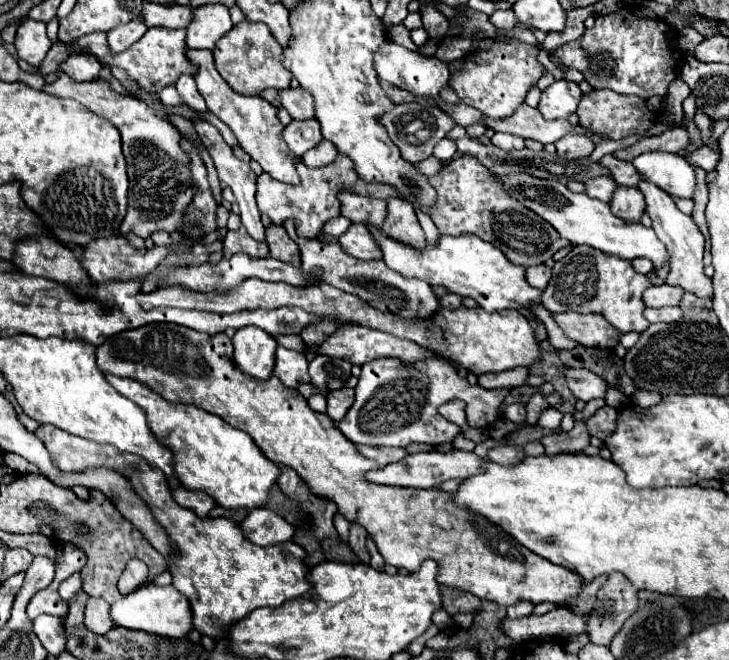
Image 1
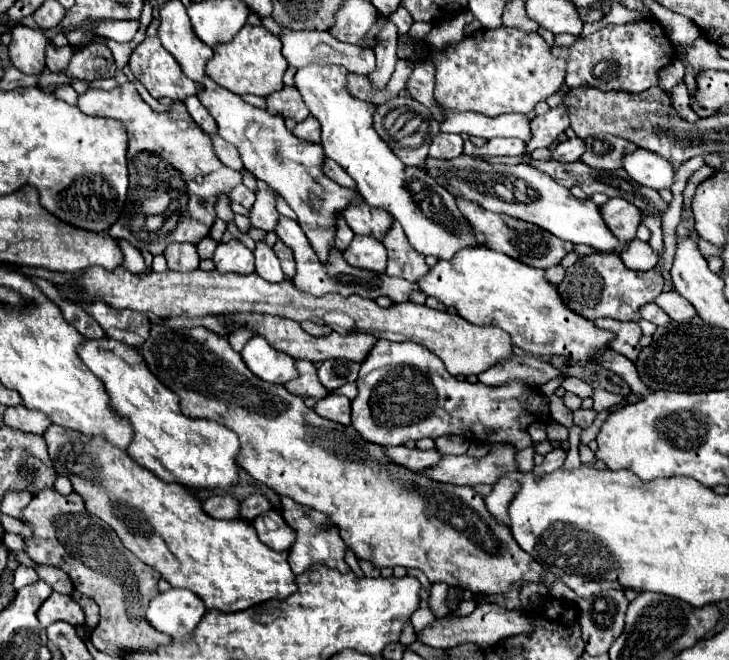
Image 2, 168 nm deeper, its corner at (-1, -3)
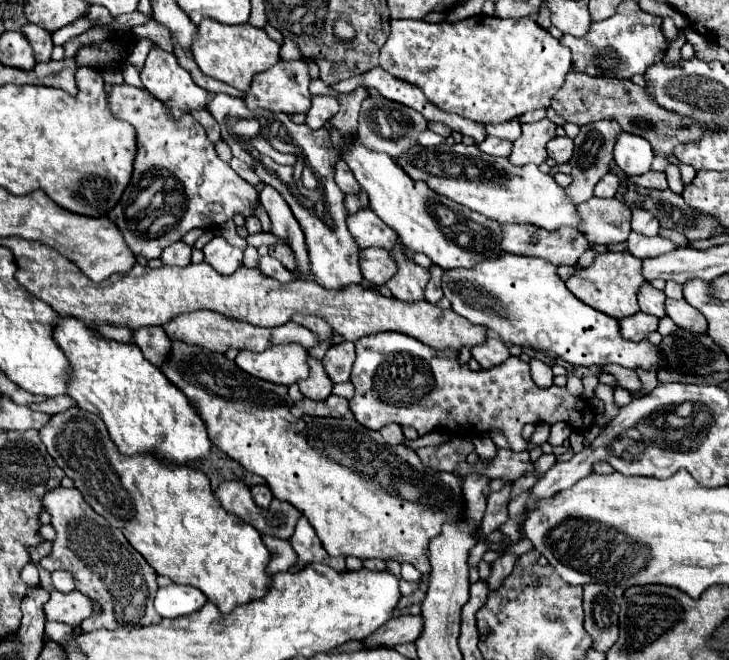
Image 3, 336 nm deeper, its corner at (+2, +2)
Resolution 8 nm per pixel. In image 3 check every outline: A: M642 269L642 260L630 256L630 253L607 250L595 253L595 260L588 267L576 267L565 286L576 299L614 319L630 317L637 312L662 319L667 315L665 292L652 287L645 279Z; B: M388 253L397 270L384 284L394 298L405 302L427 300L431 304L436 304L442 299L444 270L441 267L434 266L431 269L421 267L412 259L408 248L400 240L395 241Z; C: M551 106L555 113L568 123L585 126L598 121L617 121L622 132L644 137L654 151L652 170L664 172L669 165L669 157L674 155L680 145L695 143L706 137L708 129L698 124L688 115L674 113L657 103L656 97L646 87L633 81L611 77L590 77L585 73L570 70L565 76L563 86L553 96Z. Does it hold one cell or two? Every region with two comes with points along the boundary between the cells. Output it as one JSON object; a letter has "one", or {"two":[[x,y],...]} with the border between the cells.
{"A":{"two":[[646,282],[640,287],[637,294],[637,303],[640,311]]},"B":{"two":[[430,269],[430,276],[423,290],[424,299]]},"C":"one"}

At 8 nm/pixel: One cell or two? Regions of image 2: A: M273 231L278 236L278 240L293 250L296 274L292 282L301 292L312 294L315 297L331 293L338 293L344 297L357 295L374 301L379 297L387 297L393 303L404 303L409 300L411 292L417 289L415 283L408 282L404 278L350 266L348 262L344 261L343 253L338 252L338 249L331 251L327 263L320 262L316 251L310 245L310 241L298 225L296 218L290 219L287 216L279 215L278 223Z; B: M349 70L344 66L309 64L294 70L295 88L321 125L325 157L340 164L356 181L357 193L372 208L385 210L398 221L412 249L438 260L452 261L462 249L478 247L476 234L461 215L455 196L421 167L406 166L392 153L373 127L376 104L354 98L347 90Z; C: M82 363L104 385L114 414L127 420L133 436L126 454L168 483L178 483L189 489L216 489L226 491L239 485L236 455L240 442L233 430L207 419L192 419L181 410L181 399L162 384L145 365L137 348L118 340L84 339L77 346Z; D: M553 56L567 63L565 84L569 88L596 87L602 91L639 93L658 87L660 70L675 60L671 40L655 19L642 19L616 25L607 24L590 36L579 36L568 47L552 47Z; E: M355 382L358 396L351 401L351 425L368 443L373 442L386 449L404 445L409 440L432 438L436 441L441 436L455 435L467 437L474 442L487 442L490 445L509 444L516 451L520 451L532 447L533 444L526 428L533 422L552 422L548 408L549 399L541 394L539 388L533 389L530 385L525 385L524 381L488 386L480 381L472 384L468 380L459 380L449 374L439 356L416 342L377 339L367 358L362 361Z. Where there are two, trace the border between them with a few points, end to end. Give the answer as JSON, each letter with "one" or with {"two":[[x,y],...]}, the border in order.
{"A":"one","B":"one","C":"one","D":"one","E":"one"}

